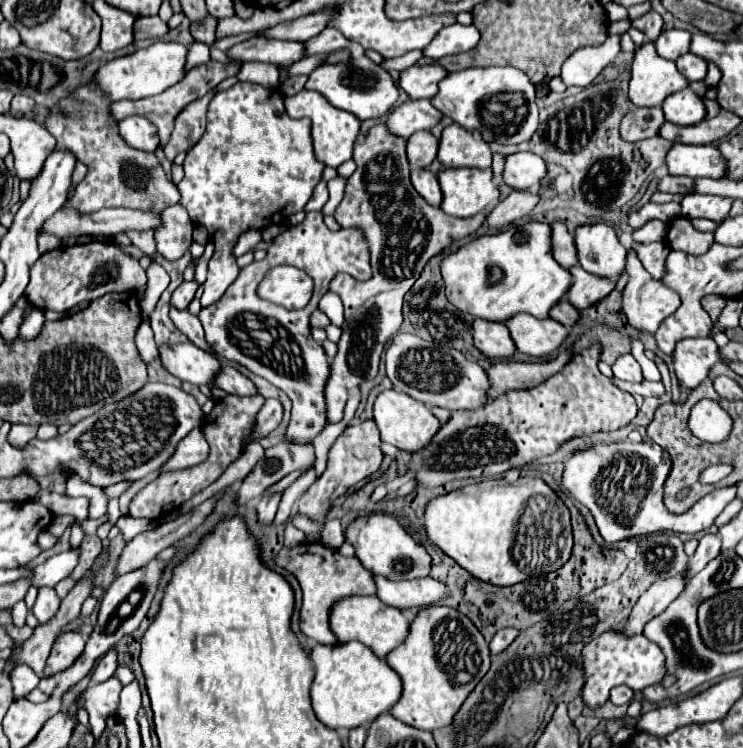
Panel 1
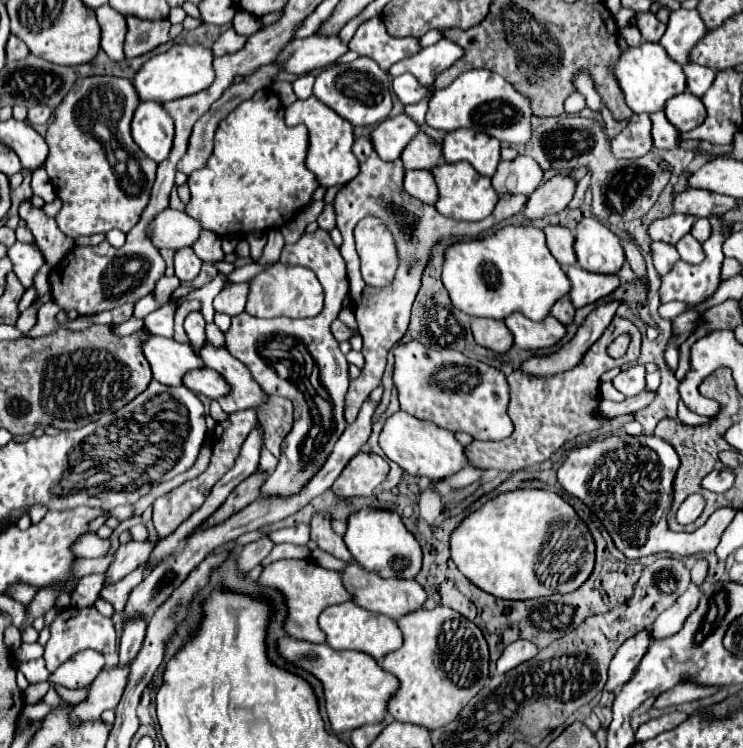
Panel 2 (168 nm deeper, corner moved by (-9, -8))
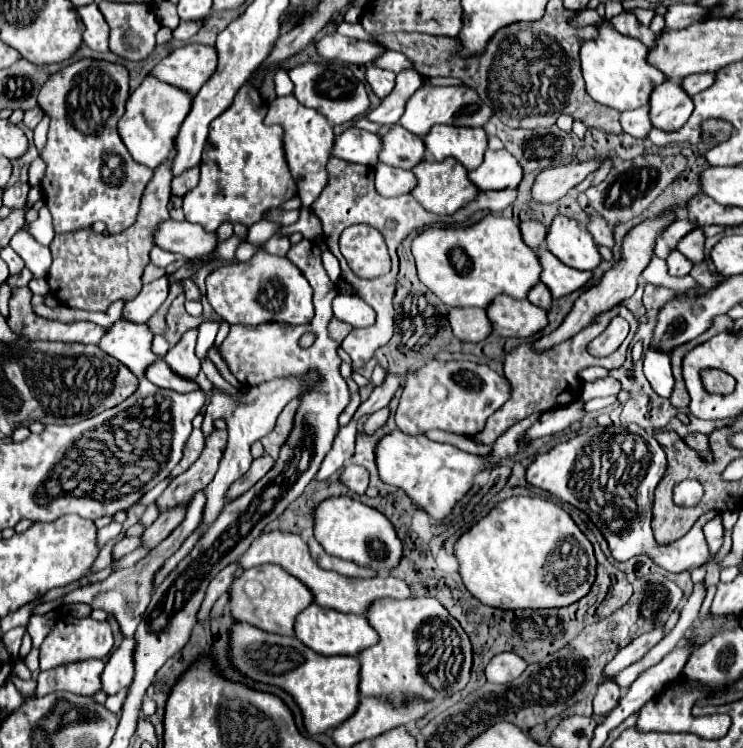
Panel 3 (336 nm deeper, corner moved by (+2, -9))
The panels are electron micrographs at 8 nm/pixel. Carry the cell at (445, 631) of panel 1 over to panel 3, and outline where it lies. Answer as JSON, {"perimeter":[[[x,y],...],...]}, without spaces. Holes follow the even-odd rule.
{"perimeter":[[[408,597],[408,599],[380,599],[372,601],[366,609],[366,619],[372,629],[378,633],[380,641],[372,647],[362,649],[356,659],[360,661],[360,695],[374,695],[374,697],[392,697],[392,701],[400,701],[410,693],[420,697],[436,699],[438,695],[452,695],[462,691],[470,681],[470,667],[472,667],[472,647],[470,639],[460,627],[460,623],[442,607],[442,603],[434,597]],[[424,663],[432,663],[432,671],[424,669]],[[426,679],[436,679],[436,689]]]}

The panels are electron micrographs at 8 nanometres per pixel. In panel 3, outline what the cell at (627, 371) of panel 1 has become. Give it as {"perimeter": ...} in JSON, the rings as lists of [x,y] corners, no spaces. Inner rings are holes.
{"perimeter":[[[604,377],[604,379],[596,379],[592,383],[584,383],[582,385],[582,399],[590,401],[594,397],[608,397],[608,395],[618,395],[620,393],[620,381],[616,381],[614,377]]]}

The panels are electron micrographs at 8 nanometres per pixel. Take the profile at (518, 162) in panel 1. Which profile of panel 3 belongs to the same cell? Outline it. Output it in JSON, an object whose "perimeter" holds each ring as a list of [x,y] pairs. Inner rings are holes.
{"perimeter":[[[486,151],[480,167],[468,171],[468,179],[480,191],[498,191],[498,189],[516,189],[522,181],[520,163],[506,151]]]}

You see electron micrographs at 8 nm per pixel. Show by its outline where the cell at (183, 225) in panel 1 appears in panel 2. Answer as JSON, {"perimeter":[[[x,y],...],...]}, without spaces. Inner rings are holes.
{"perimeter":[[[181,248],[175,252],[175,276],[179,280],[193,280],[201,270],[201,260],[193,248]]]}

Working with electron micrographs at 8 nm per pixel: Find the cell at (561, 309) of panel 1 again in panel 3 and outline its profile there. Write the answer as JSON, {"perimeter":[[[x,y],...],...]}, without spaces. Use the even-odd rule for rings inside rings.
{"perimeter":[[[542,283],[534,285],[530,291],[528,291],[528,301],[542,307],[542,309],[550,309],[550,303],[552,303],[552,295],[550,295],[550,289]]]}

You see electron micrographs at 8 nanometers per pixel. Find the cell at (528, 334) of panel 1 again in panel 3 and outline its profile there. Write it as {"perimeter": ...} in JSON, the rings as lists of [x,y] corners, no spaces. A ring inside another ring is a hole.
{"perimeter":[[[498,295],[486,307],[486,315],[492,323],[492,331],[502,337],[532,337],[548,323],[544,309],[532,305],[528,299],[508,295]]]}

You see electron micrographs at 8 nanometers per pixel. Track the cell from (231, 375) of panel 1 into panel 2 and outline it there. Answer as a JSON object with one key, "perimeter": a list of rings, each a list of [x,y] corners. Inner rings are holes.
{"perimeter":[[[209,368],[189,372],[183,378],[183,384],[189,390],[193,390],[197,394],[205,394],[211,400],[217,400],[219,396],[227,396],[231,392],[231,386],[227,384],[227,380],[223,380],[223,376],[219,376],[219,372],[209,370]]]}

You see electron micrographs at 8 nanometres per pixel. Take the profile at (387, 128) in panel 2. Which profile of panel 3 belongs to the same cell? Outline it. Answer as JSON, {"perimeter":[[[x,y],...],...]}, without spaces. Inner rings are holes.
{"perimeter":[[[350,127],[340,137],[336,137],[330,155],[348,163],[360,163],[370,167],[378,163],[378,151],[380,151],[378,135]]]}

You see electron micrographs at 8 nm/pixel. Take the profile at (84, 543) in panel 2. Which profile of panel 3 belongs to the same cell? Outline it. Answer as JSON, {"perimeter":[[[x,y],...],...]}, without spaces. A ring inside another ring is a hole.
{"perimeter":[[[112,521],[110,525],[106,525],[106,527],[98,529],[98,533],[100,533],[100,545],[108,543],[110,539],[114,539],[120,531],[122,531],[122,523],[116,523],[116,521]]]}

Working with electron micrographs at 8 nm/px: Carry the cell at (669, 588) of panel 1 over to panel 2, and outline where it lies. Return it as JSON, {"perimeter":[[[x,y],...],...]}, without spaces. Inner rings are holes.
{"perimeter":[[[643,628],[643,630],[637,632],[635,636],[627,638],[627,644],[621,644],[621,648],[617,650],[617,654],[615,654],[615,658],[611,660],[611,666],[609,666],[607,690],[615,692],[615,690],[619,690],[627,680],[631,680],[631,676],[633,676],[635,668],[639,666],[643,654],[647,652],[651,640],[653,640],[651,628]]]}

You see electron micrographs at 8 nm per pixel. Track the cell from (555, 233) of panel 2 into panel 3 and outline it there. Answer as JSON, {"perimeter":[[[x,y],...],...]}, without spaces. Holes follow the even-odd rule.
{"perimeter":[[[522,221],[522,223],[520,223],[522,241],[524,241],[528,247],[532,247],[532,249],[536,249],[536,247],[540,247],[540,245],[544,243],[546,231],[548,231],[548,227],[542,225],[540,221]]]}

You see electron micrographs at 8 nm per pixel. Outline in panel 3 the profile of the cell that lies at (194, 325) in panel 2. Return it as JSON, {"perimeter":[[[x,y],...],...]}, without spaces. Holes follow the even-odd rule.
{"perimeter":[[[196,329],[186,331],[186,335],[180,339],[180,343],[176,347],[172,347],[164,361],[168,363],[168,367],[182,379],[190,379],[194,381],[196,375],[200,373],[200,361],[194,355],[194,345],[196,345]]]}

